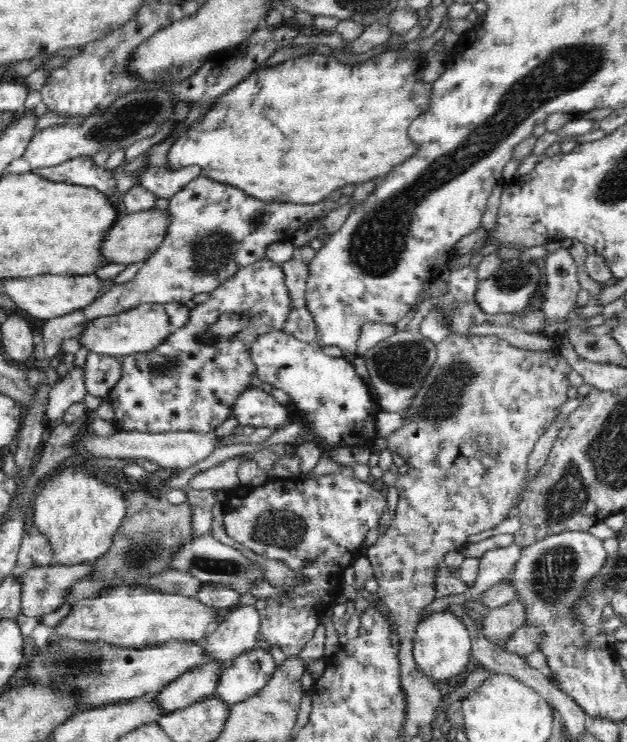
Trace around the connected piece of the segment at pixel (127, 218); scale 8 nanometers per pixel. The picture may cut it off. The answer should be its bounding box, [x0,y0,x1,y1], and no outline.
[100,207,168,266]

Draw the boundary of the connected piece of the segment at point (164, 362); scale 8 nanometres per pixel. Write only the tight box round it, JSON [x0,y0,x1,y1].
[108,259,292,432]

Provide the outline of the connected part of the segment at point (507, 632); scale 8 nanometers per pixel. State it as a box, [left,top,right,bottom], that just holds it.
[482,599,525,647]

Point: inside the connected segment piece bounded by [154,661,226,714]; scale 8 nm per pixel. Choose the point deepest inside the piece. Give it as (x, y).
(193, 686)

